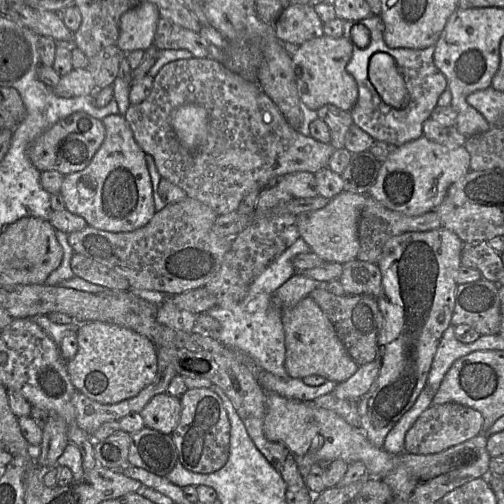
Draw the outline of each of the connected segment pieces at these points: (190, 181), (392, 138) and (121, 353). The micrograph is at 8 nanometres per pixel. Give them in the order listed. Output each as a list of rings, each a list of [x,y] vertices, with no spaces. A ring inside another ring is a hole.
[[[192,57],[164,65],[154,77],[148,97],[139,104],[130,104],[125,120],[139,147],[153,157],[160,176],[184,190],[187,197],[212,208],[218,216],[237,211],[247,194],[262,190],[279,176],[300,171],[316,173],[328,166],[336,150],[330,143],[319,142],[293,129],[259,84],[246,80],[210,57]],[[184,104],[197,104],[208,112],[207,140],[195,151],[182,147],[171,125],[172,112]]]
[[[375,15],[361,20],[345,21],[342,36],[351,41],[352,29],[355,25],[362,25],[367,28],[369,43],[363,48],[353,43],[352,56],[346,65],[347,72],[355,79],[358,86],[358,98],[350,110],[353,122],[375,140],[384,141],[396,147],[421,137],[424,122],[430,117],[433,109],[437,106],[439,97],[447,88],[446,77],[433,61],[435,45],[421,50],[390,48],[383,39],[384,24],[380,16]],[[375,53],[386,53],[394,59],[409,94],[409,102],[404,108],[396,109],[386,104],[370,82],[368,65],[370,58]]]
[[[93,321],[80,324],[77,333],[78,349],[75,356],[66,363],[71,383],[86,397],[101,404],[116,404],[136,396],[149,385],[157,372],[155,345],[145,336],[112,323]]]

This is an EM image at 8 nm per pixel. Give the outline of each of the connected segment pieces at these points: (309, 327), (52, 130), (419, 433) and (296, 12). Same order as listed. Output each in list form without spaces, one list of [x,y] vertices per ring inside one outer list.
[[[307,296],[295,306],[284,309],[282,324],[285,339],[285,369],[292,378],[319,375],[337,383],[350,378],[359,368],[340,340],[333,323],[314,301]]]
[[[75,112],[52,125],[38,136],[27,150],[32,165],[41,171],[58,171],[68,175],[83,170],[88,166],[106,135],[101,120],[85,112]]]
[[[453,402],[431,405],[407,431],[405,452],[416,455],[440,453],[482,433],[483,422],[481,412],[465,405]]]
[[[290,3],[285,5],[273,27],[281,42],[300,46],[324,35],[323,24],[312,4]]]

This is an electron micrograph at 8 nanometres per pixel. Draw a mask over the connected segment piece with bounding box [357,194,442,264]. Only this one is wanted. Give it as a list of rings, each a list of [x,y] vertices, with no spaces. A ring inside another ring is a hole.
[[[368,194],[364,195],[366,195],[366,203],[358,221],[360,248],[357,258],[361,261],[377,264],[385,243],[394,236],[405,232],[430,231],[442,227],[440,217],[435,210],[418,216],[409,216],[386,208],[382,203]]]

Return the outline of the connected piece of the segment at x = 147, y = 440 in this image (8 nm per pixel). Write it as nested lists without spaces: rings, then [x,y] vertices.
[[[144,427],[131,434],[128,463],[165,477],[177,463],[177,450],[171,434]]]

